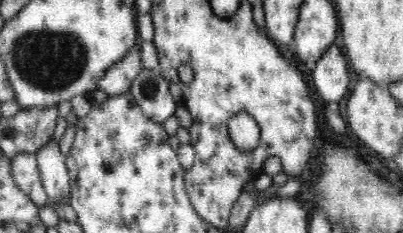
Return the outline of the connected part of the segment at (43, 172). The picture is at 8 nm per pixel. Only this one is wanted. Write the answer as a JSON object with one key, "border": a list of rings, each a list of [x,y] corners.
{"border":[[[54,137],[50,138],[35,153],[43,188],[57,202],[69,204],[71,179],[66,166],[66,158],[60,152],[60,145]]]}

